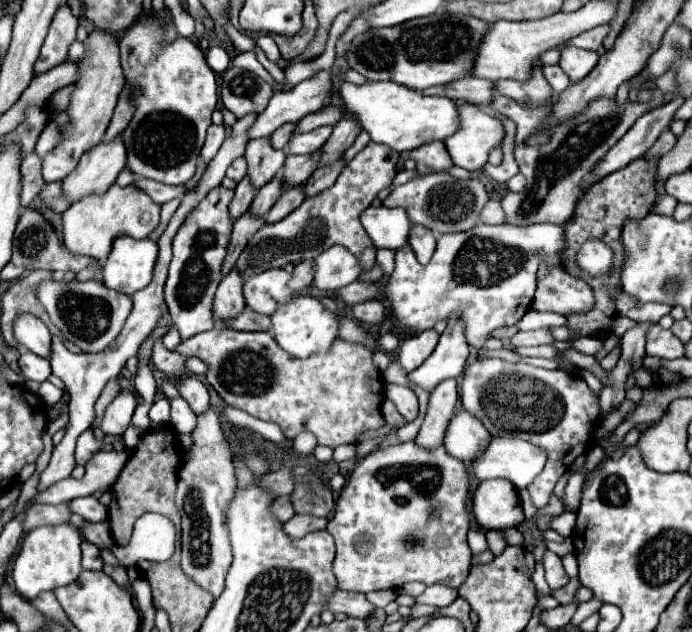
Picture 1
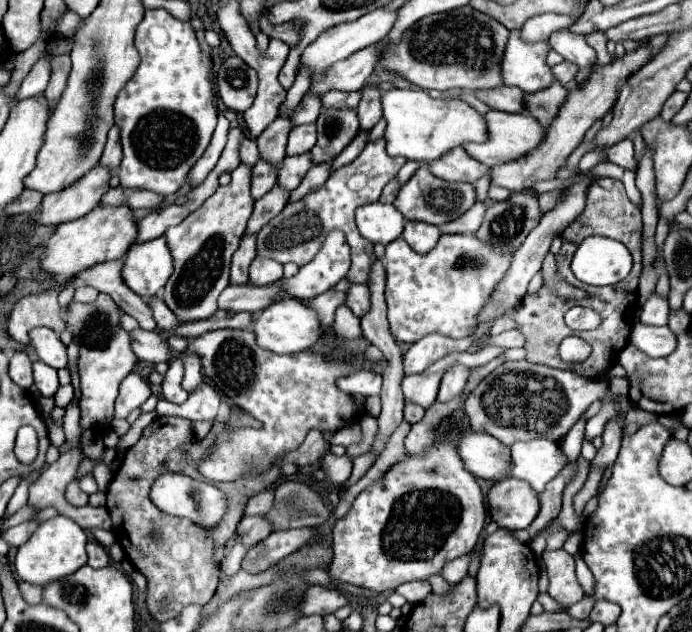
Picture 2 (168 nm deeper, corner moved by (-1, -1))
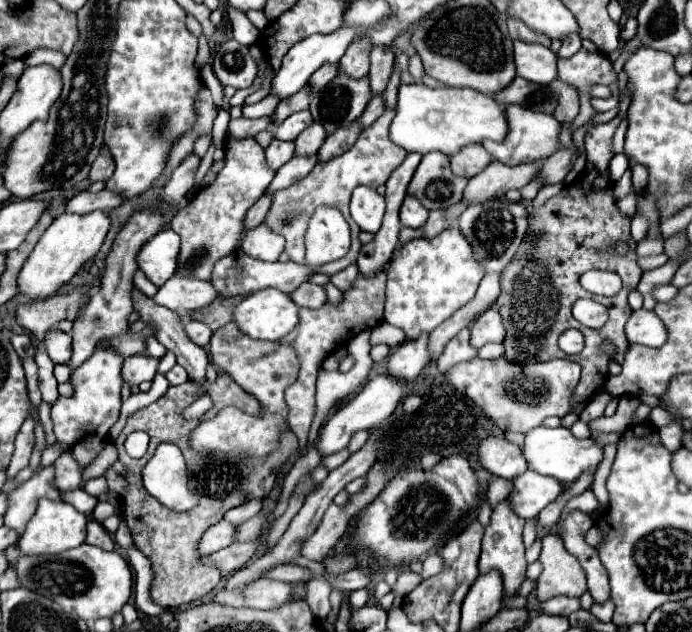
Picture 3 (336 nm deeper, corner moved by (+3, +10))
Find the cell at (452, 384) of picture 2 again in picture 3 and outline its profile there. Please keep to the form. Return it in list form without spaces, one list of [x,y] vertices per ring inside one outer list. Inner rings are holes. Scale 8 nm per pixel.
[[[462,328],[462,330],[458,332],[458,336],[452,338],[452,340],[446,344],[440,360],[436,362],[436,364],[438,364],[438,370],[440,370],[442,374],[444,374],[452,364],[458,364],[458,362],[464,362],[464,360],[470,360],[470,358],[476,356],[476,350],[470,346],[468,338],[470,338],[470,330],[468,330],[468,328]]]

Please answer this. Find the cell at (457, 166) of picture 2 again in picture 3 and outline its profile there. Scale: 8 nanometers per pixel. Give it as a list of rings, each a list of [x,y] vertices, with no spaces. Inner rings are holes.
[[[470,144],[462,152],[454,154],[452,160],[450,160],[450,164],[452,164],[452,172],[456,176],[472,178],[478,172],[482,172],[492,160],[494,160],[492,154],[488,154],[482,144]]]

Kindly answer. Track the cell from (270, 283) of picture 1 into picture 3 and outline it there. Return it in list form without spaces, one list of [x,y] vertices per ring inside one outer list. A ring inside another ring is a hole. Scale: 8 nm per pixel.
[[[258,224],[256,228],[244,232],[242,250],[258,260],[276,262],[278,256],[284,252],[284,238],[270,230],[266,224]]]

